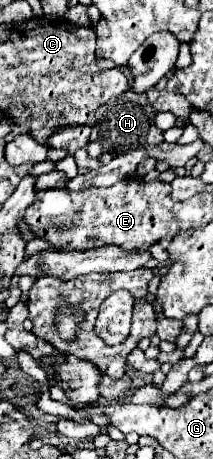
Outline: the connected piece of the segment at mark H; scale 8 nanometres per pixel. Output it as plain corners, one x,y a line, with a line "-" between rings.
126,91
118,99
98,109
96,113
98,123
92,127
90,141
100,143
104,151
116,151
116,153
130,151
130,149
142,149
142,147
146,149
156,147
164,139
162,139
162,131
154,125
154,117
156,117
156,111
150,107
146,95
136,95
132,91

